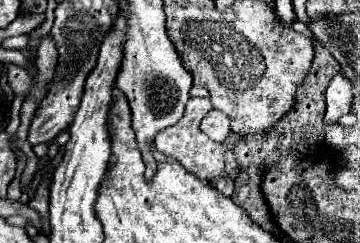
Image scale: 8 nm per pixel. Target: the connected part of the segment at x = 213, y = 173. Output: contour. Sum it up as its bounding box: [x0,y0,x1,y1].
[156,99,240,181]

